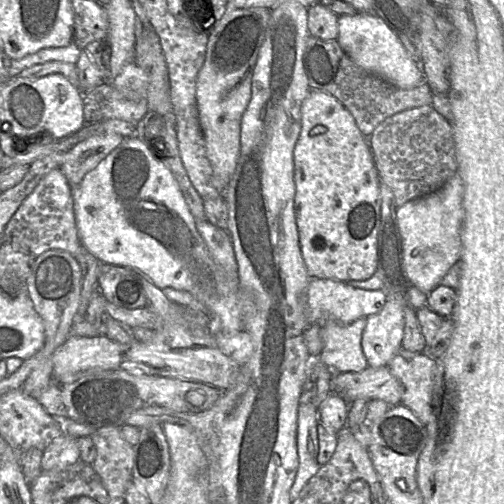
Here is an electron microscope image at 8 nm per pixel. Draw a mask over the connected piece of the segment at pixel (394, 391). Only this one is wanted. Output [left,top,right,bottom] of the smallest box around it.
[331,366,402,406]

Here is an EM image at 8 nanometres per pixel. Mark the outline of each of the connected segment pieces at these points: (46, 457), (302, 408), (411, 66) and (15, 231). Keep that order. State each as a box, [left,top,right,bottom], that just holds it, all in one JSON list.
[[41,434,80,471],[290,402,321,502],[337,13,425,89],[2,169,81,257]]

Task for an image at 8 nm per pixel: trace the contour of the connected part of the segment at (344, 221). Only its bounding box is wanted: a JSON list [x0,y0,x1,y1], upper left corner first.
[293,90,380,282]

